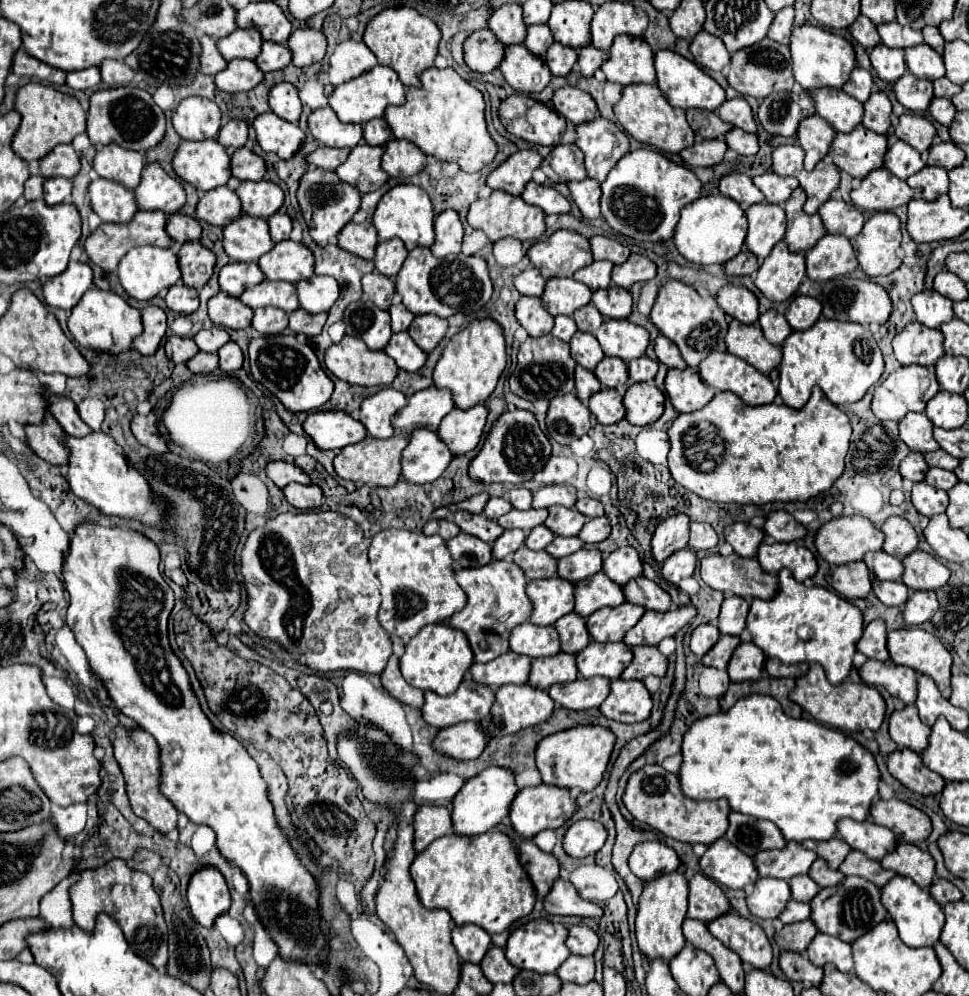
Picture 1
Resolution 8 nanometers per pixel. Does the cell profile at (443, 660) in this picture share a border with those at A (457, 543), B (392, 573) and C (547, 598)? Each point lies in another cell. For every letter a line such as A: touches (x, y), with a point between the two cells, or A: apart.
A: apart
B: touches (425, 626)
C: apart

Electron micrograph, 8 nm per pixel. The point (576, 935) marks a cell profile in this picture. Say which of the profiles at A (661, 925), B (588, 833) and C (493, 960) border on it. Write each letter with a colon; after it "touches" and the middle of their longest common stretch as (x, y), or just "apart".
A: apart
B: apart
C: apart

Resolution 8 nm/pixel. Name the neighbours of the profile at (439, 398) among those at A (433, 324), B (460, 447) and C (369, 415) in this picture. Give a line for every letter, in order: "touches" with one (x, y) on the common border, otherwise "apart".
A: apart
B: touches (442, 419)
C: touches (397, 412)

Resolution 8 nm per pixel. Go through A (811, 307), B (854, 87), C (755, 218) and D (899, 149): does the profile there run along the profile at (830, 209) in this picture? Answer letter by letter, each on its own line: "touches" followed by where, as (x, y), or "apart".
A: apart
B: apart
C: apart
D: apart

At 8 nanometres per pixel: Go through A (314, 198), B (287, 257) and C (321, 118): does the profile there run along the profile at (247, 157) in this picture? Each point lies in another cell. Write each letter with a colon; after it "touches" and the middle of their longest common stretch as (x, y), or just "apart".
A: apart
B: apart
C: apart

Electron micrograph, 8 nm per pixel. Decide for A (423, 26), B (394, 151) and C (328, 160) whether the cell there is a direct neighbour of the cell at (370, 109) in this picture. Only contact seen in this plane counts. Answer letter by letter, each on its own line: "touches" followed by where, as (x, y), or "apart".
A: touches (396, 73)
B: apart
C: apart

